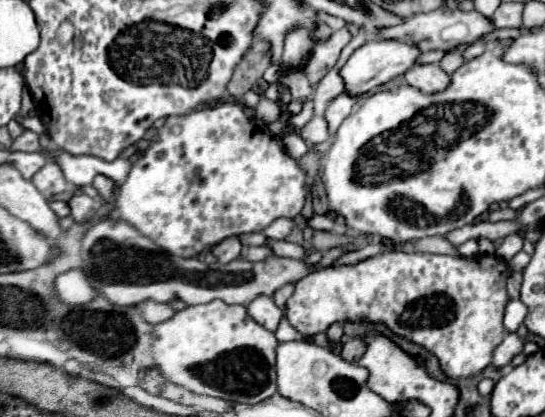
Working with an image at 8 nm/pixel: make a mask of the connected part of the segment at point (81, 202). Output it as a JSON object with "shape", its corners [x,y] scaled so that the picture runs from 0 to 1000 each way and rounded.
{"shape":[[[139,465],[125,480],[125,489],[132,494],[132,523],[143,528],[143,532],[154,532],[161,518],[165,518],[165,504],[169,504],[169,475],[158,470],[158,465]]]}

